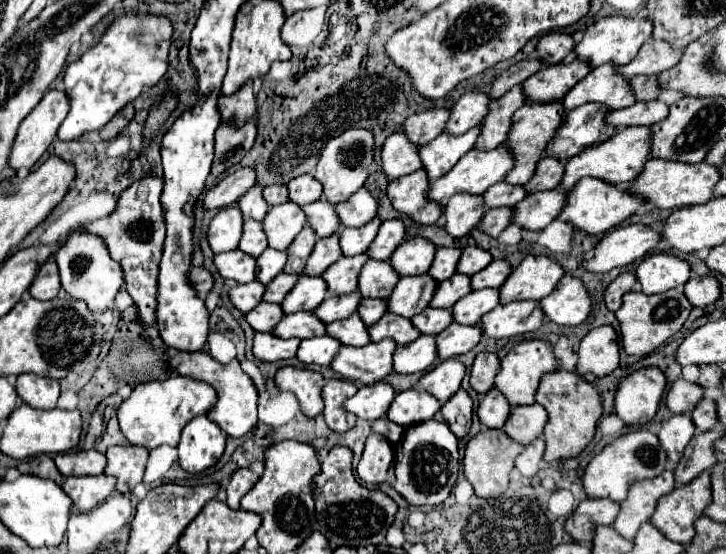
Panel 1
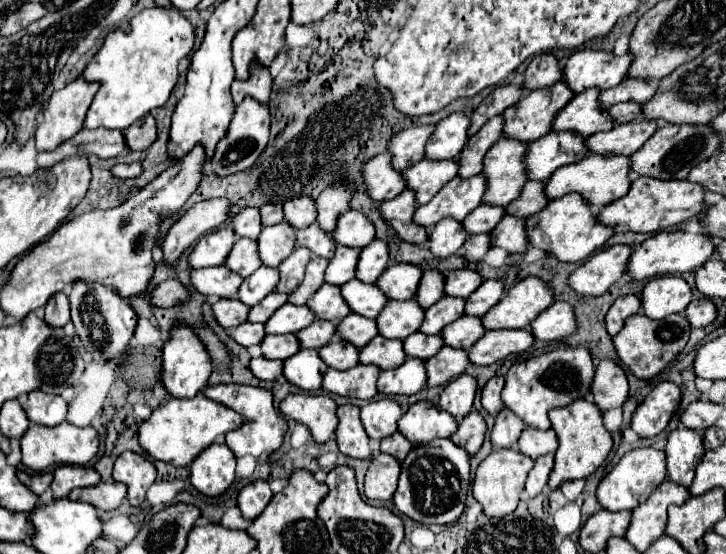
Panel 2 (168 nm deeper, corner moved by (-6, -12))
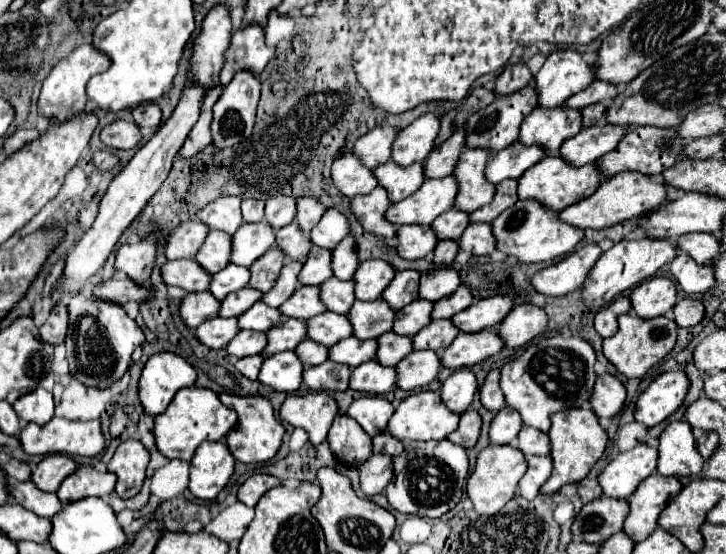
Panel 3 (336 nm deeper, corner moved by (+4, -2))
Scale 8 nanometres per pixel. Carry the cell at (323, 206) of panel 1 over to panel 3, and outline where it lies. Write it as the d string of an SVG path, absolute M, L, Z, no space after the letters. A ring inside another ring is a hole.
M292 222L290 226L284 226L276 232L276 246L282 248L292 260L306 262L312 248L312 240L298 228L296 222Z

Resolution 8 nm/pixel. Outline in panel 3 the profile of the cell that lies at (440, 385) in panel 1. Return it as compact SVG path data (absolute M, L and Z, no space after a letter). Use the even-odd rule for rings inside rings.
M460 368L442 384L440 396L448 410L452 410L454 414L462 414L470 406L476 390L476 376L468 368Z

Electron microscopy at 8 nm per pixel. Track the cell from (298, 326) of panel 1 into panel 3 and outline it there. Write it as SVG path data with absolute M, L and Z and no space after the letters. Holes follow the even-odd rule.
M240 330L230 344L226 346L230 356L236 358L246 358L246 356L254 356L260 354L266 348L266 334L264 332L256 332L256 330Z

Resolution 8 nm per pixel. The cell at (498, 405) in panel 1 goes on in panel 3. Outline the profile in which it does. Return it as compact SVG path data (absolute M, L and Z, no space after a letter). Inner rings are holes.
M504 406L492 418L490 432L488 432L490 442L492 444L514 444L514 440L518 436L518 428L522 428L520 414L514 408Z

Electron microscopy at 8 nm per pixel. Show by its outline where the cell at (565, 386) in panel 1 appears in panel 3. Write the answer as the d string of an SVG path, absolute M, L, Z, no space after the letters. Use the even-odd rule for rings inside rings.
M568 408L562 412L554 412L552 428L550 428L548 436L550 436L550 446L552 446L550 456L554 460L554 468L552 468L550 478L540 488L542 494L554 494L564 484L582 480L592 470L592 466L602 458L606 442L608 442L608 434L598 424L596 414L592 410L584 410L584 408Z

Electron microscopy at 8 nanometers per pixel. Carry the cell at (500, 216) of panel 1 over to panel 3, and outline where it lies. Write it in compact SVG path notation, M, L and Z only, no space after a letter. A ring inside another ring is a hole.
M440 240L436 250L434 250L434 264L436 266L448 266L454 262L458 252L460 252L458 240Z

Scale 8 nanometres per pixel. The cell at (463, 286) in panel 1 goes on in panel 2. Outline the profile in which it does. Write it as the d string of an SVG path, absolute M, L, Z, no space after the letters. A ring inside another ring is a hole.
M442 296L432 308L426 310L420 332L422 334L440 334L444 330L444 326L452 324L454 320L458 320L464 314L464 304L466 302L460 298Z

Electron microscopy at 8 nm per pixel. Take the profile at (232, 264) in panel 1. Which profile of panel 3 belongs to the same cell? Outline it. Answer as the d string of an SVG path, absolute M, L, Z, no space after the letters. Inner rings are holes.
M172 260L162 266L162 280L168 286L180 286L186 292L202 292L210 288L212 274L196 260Z

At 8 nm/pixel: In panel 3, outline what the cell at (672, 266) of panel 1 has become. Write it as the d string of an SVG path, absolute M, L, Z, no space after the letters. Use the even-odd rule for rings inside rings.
M652 276L632 290L630 300L640 318L664 316L676 304L678 290L674 280L666 276Z

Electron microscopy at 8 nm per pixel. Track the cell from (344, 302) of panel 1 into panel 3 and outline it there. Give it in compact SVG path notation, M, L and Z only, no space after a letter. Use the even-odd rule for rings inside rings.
M286 318L282 324L270 328L268 334L268 346L262 356L270 356L284 350L294 350L304 338L306 338L306 322L298 318Z

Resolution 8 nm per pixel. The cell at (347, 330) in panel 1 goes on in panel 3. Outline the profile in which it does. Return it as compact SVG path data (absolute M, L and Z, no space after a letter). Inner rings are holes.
M306 338L306 340L302 340L298 344L296 354L298 354L298 358L302 358L304 366L322 364L322 362L328 360L328 348L322 346L322 344L318 344L318 342L314 342L314 340L310 340L310 338Z

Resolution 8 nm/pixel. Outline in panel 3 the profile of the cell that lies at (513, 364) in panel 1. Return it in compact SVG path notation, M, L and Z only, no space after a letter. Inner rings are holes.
M578 336L542 338L540 342L528 346L518 358L502 366L500 388L506 396L506 404L518 410L524 424L548 432L552 412L578 408L586 400L590 400L592 386L596 380L594 362L594 348Z

